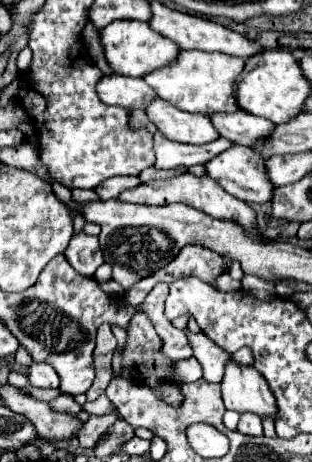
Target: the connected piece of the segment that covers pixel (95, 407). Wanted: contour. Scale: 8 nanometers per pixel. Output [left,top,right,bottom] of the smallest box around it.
[82,395,114,415]

